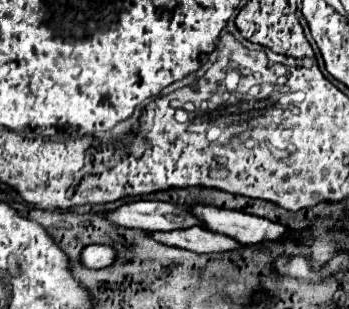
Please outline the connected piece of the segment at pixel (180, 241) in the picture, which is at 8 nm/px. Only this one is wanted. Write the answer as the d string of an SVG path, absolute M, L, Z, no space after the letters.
M201 226L187 228L187 230L181 230L181 232L153 232L153 234L149 232L149 236L153 240L161 242L161 244L193 250L193 252L199 252L199 254L225 252L225 250L233 250L233 248L241 246L233 238L217 234L217 232L209 232L209 230L201 228Z

